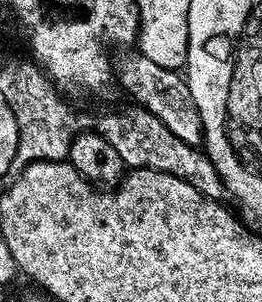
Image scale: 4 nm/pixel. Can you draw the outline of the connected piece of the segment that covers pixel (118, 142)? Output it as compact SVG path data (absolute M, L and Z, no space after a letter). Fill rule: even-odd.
M129 104L126 110L109 110L106 114L99 115L95 129L115 147L115 152L119 152L126 167L158 170L179 176L179 180L187 180L187 184L199 188L199 192L203 192L203 196L208 198L220 199L226 193L219 172L215 172L215 164L211 164L204 149L183 144L183 140L179 140L179 136L175 136L167 128L167 124L163 124L163 120L151 116L151 112L139 105Z

